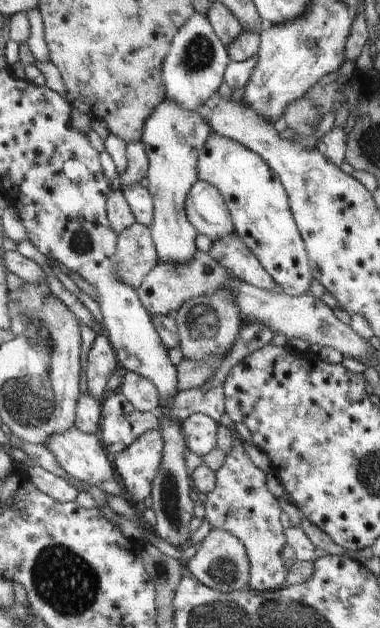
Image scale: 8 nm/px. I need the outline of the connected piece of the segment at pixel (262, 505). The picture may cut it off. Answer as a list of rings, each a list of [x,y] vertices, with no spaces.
[[[233,436],[232,449],[226,454],[224,464],[215,473],[215,476],[217,479],[216,487],[207,495],[207,499],[203,503],[204,509],[206,509],[204,519],[212,525],[212,529],[218,528],[229,531],[246,548],[251,571],[248,585],[250,590],[254,589],[256,592],[265,592],[280,587],[286,581],[288,569],[284,566],[281,554],[282,546],[287,544],[287,539],[285,538],[279,518],[282,510],[278,503],[278,498],[266,488],[264,472],[254,466],[254,463],[244,450],[244,441],[239,436]]]

